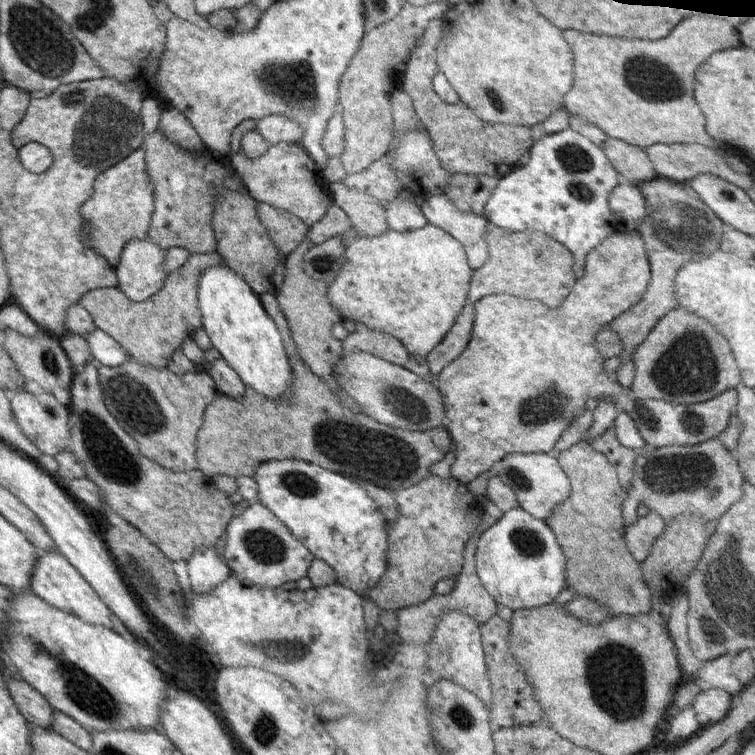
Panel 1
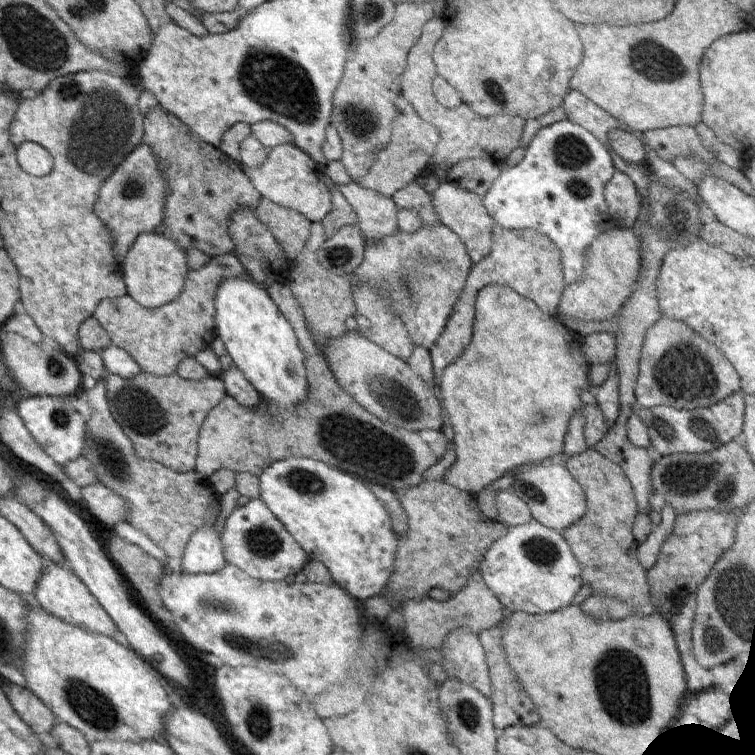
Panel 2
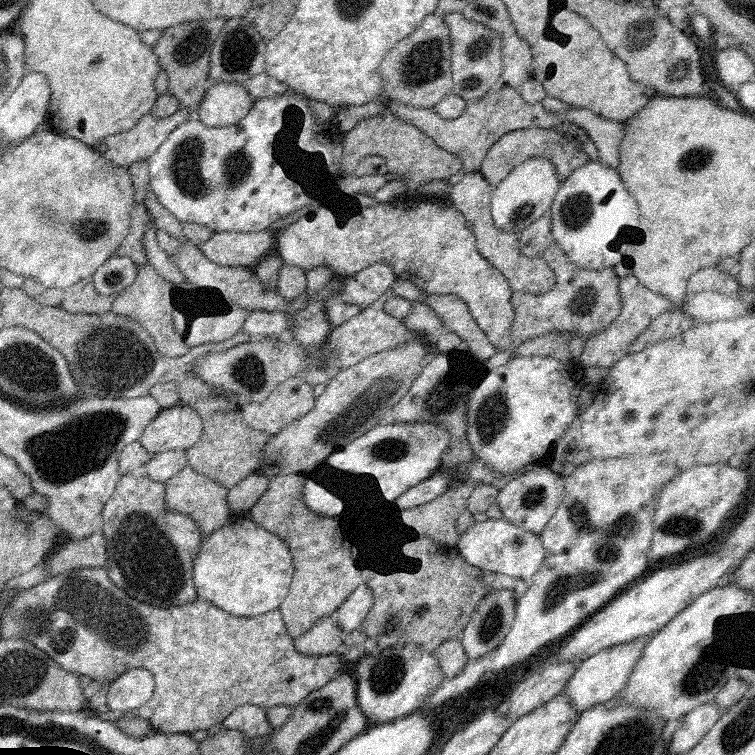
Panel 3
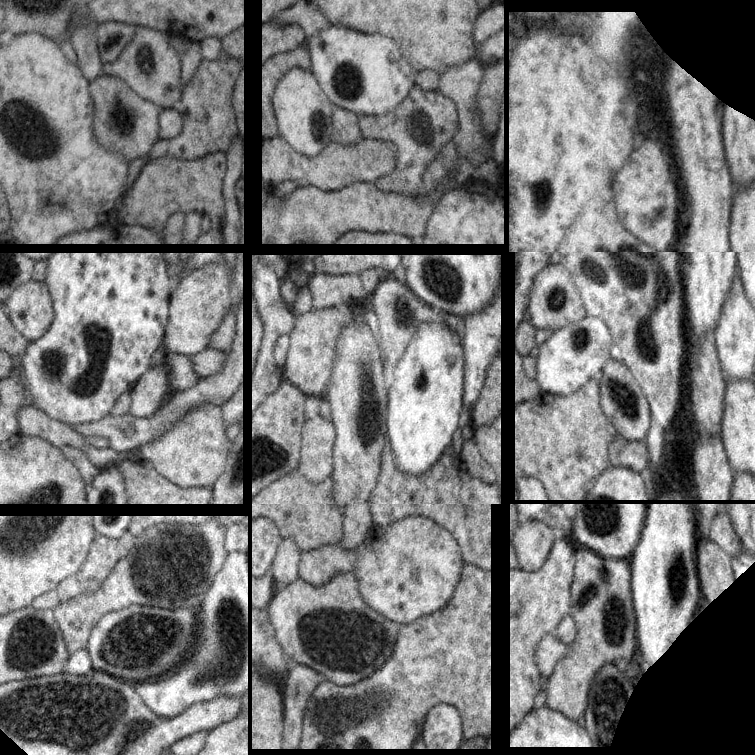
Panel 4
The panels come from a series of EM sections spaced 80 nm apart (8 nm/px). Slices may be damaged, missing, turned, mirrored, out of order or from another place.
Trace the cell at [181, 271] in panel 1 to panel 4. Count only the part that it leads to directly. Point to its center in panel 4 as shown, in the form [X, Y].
[447, 495]

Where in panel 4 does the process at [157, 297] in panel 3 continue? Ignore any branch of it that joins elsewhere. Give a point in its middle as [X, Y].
[148, 490]

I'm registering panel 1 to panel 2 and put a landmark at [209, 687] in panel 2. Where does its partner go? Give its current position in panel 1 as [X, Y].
[216, 687]

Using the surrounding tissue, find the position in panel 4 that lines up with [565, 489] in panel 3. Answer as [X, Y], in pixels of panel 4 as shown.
[568, 268]

